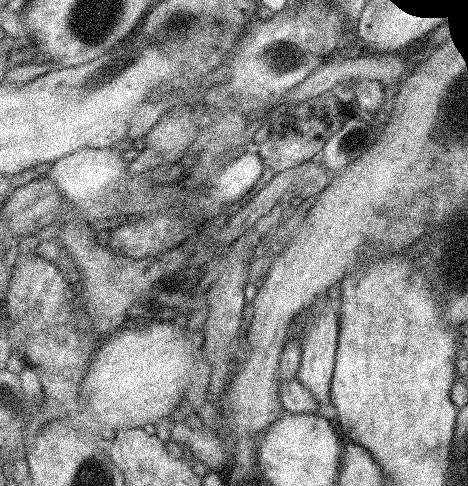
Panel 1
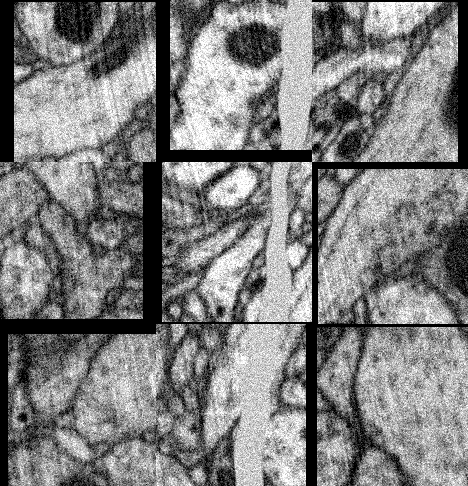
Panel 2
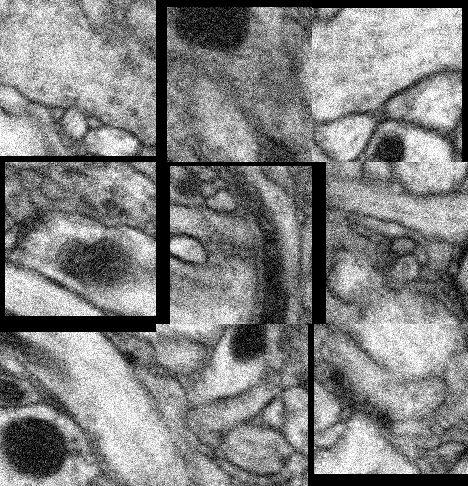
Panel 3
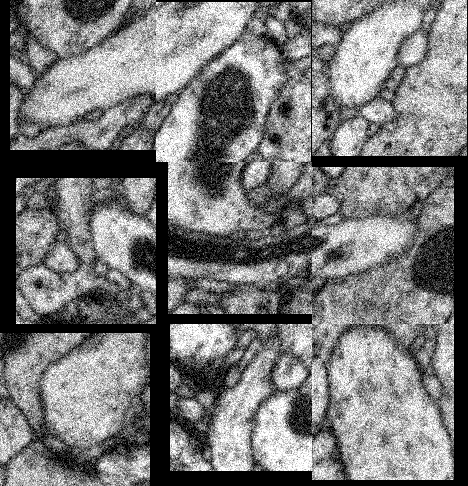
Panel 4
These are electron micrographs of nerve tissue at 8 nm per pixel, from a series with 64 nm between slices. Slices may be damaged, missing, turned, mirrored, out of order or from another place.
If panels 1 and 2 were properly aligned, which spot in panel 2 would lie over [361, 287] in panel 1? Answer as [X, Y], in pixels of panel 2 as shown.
[382, 297]

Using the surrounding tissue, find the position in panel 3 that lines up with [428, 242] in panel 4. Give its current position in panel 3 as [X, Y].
[198, 40]

